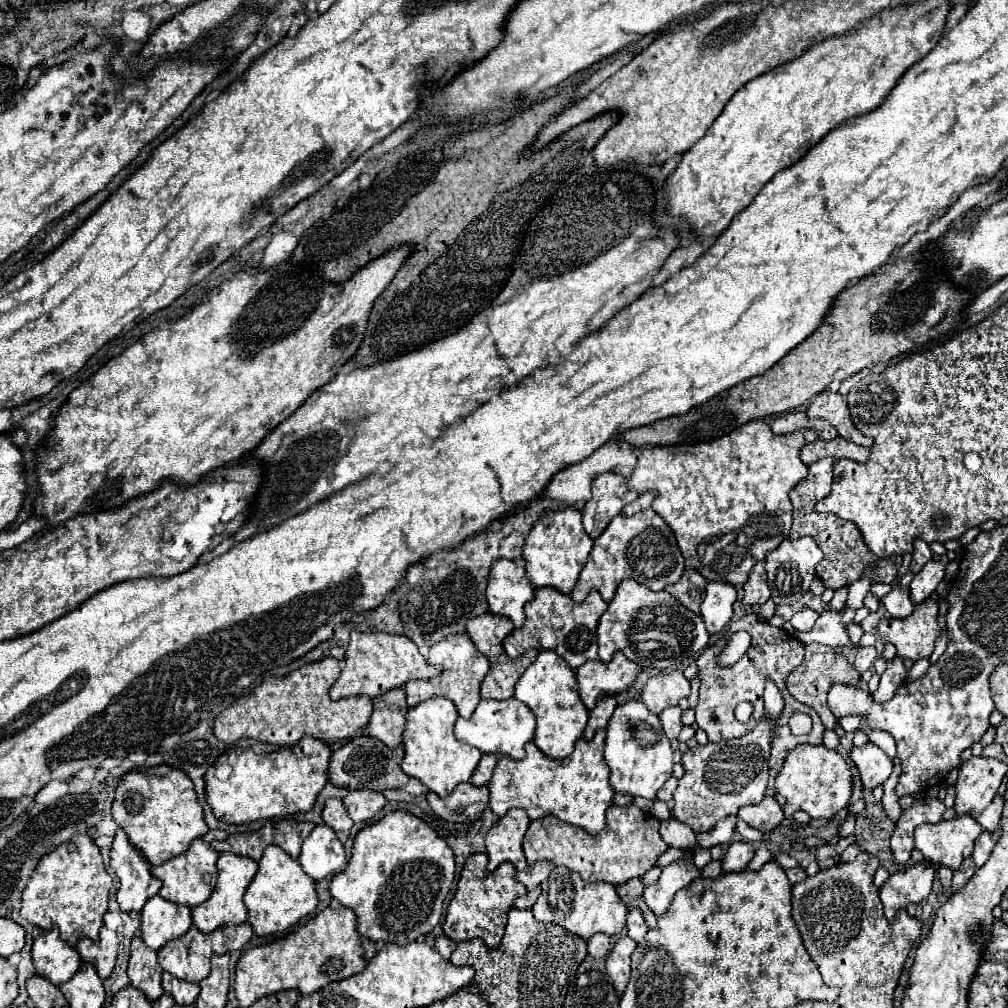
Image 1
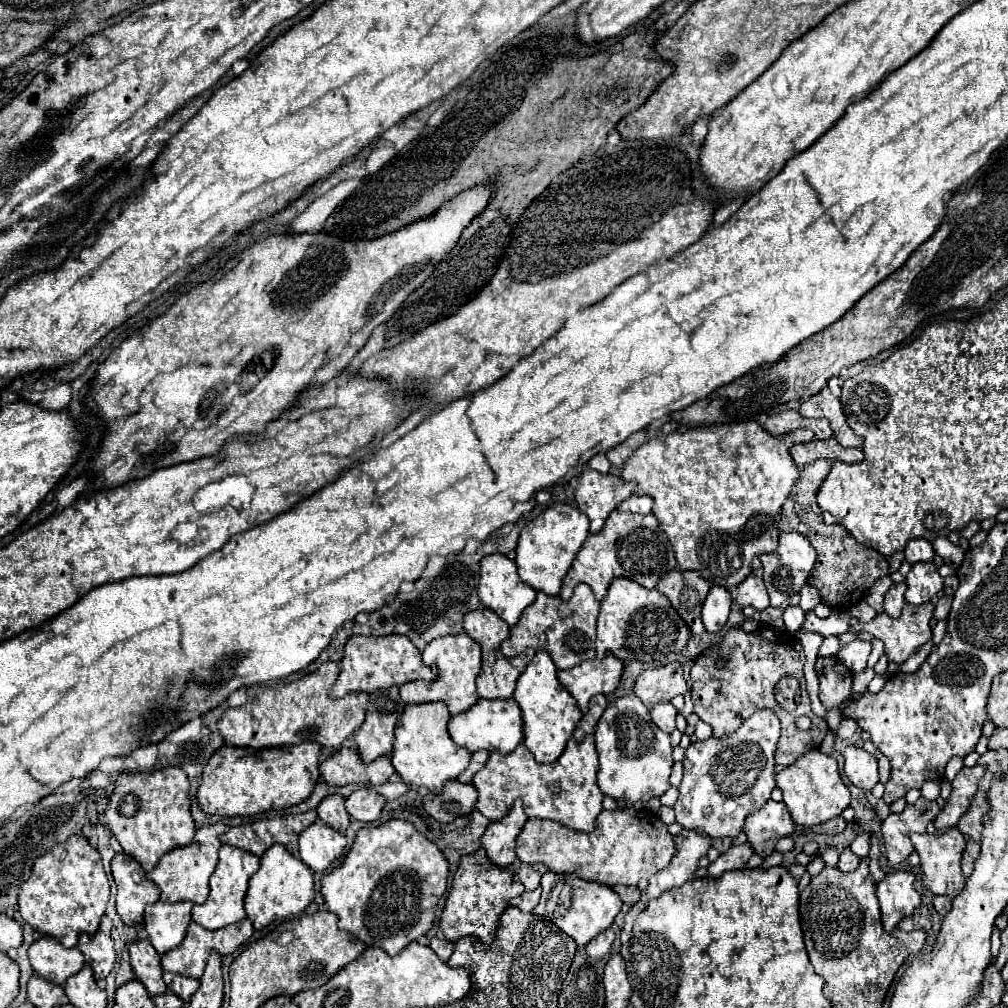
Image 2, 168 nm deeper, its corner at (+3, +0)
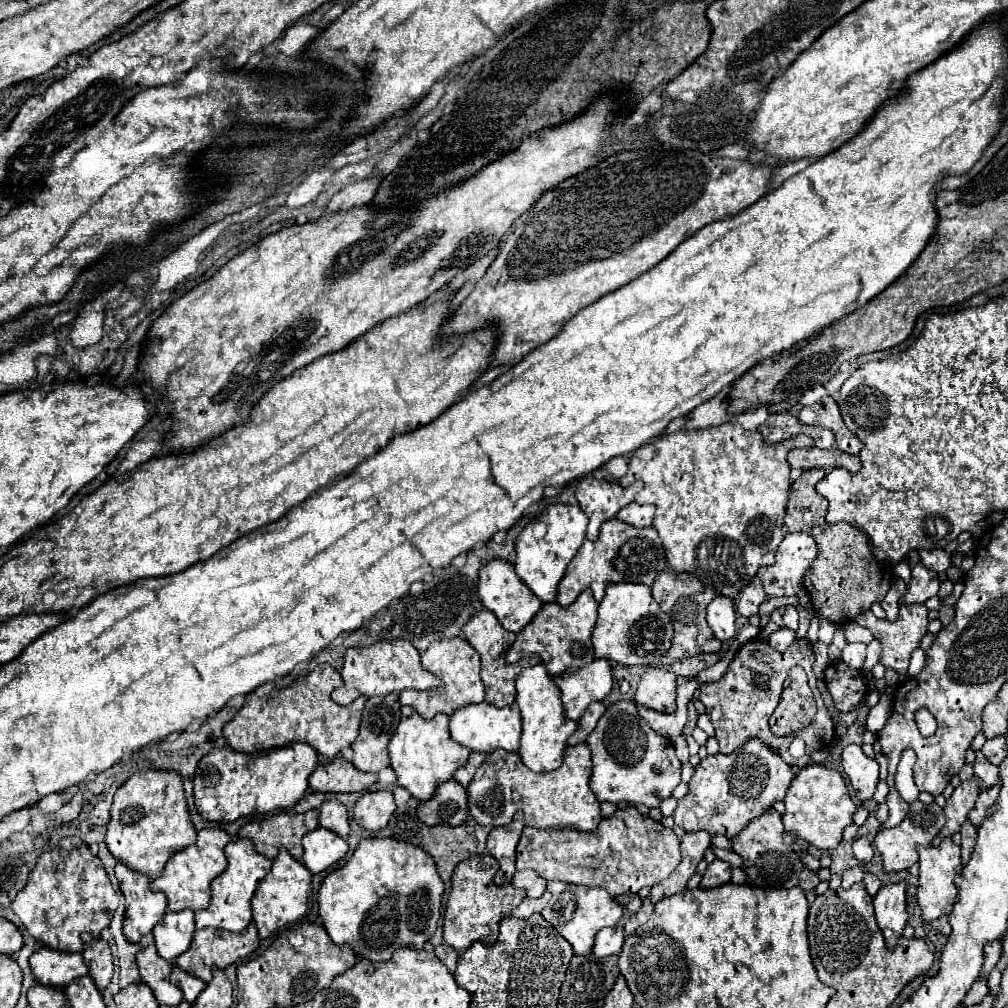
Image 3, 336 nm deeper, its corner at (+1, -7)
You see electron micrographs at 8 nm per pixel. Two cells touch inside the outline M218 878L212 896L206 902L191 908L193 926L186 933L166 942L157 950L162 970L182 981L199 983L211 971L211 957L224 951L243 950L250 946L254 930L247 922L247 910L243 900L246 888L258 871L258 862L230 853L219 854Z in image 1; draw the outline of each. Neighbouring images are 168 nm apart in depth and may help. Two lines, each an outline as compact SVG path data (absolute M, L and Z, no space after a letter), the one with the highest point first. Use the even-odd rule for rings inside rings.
M230 853L219 854L217 859L218 878L212 896L206 902L191 908L193 926L200 933L212 933L228 924L247 922L247 910L243 900L246 888L258 871L258 862L250 858Z
M248 922L228 924L208 934L200 933L196 927L191 926L186 933L166 942L160 950L157 950L158 963L162 966L163 971L182 981L199 983L210 974L213 954L237 949L243 950L250 946L254 935L254 930Z

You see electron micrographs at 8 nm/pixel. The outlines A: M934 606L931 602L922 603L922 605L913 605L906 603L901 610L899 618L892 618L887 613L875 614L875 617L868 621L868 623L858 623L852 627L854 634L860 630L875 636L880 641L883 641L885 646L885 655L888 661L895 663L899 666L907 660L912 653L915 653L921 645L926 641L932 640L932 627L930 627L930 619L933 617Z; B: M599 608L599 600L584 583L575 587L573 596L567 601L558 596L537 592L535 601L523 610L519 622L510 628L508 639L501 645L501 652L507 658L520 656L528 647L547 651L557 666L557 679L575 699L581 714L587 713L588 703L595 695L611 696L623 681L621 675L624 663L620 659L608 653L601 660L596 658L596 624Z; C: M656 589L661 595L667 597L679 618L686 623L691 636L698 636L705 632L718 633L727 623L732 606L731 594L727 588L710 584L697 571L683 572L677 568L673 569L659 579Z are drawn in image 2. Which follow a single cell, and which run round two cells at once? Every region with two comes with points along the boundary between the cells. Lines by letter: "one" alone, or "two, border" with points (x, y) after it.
A: one
B: two, border (595, 658), (583, 660), (577, 665), (558, 670)
C: two, border (712, 585), (701, 605), (701, 622), (706, 631)

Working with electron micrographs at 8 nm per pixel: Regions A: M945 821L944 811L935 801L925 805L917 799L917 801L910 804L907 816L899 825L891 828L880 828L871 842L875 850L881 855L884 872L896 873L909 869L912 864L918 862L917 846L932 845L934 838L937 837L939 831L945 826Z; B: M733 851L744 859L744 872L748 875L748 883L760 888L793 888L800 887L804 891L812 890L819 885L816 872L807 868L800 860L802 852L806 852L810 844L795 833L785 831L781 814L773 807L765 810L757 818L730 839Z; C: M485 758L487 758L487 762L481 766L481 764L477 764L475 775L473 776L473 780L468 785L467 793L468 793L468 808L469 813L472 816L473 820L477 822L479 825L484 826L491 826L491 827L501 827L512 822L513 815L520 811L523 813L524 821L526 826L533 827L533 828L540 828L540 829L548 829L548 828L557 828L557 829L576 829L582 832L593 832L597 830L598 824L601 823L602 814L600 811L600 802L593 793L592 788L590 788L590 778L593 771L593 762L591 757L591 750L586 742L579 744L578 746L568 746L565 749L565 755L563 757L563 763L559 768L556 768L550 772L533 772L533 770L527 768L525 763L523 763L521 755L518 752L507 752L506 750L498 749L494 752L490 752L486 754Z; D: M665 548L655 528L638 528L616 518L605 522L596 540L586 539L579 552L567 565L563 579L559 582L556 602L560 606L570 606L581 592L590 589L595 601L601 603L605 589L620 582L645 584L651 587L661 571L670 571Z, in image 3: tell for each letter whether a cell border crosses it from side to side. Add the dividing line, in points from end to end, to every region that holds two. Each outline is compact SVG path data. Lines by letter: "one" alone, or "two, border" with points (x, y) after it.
A: one
B: one
C: one
D: one

